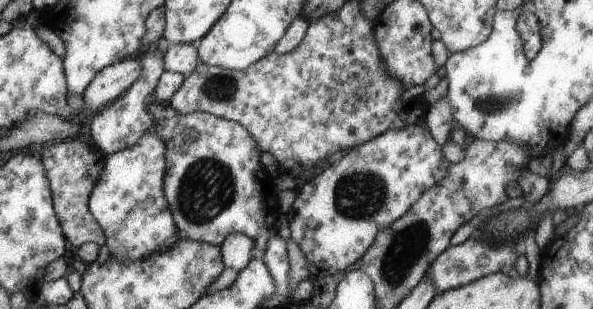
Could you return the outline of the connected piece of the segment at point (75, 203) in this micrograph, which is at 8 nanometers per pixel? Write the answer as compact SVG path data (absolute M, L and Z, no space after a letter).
M74 138L46 145L36 157L44 166L52 192L53 208L63 234L74 247L80 247L86 242L104 245L104 232L88 210L88 198L104 170L106 153L100 151L96 145L90 145L84 138Z

